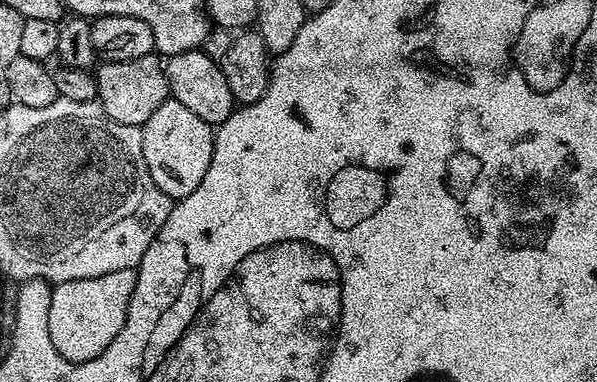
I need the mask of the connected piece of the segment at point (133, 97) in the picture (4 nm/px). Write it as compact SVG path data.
M149 54L140 56L140 60L120 60L102 62L97 67L98 79L97 103L107 118L116 120L116 124L128 124L141 127L171 97L170 85L166 79L166 68L161 57Z

